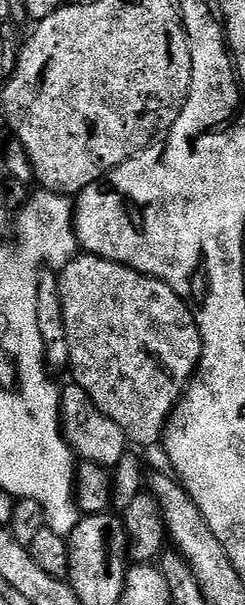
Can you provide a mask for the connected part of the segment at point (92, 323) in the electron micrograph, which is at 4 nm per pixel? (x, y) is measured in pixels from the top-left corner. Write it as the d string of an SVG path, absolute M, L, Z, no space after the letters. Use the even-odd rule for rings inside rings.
M78 255L57 278L63 303L63 323L67 323L69 340L69 368L72 380L137 445L153 445L162 440L169 416L189 388L193 374L201 363L201 332L193 318L189 304L154 277L92 255Z

